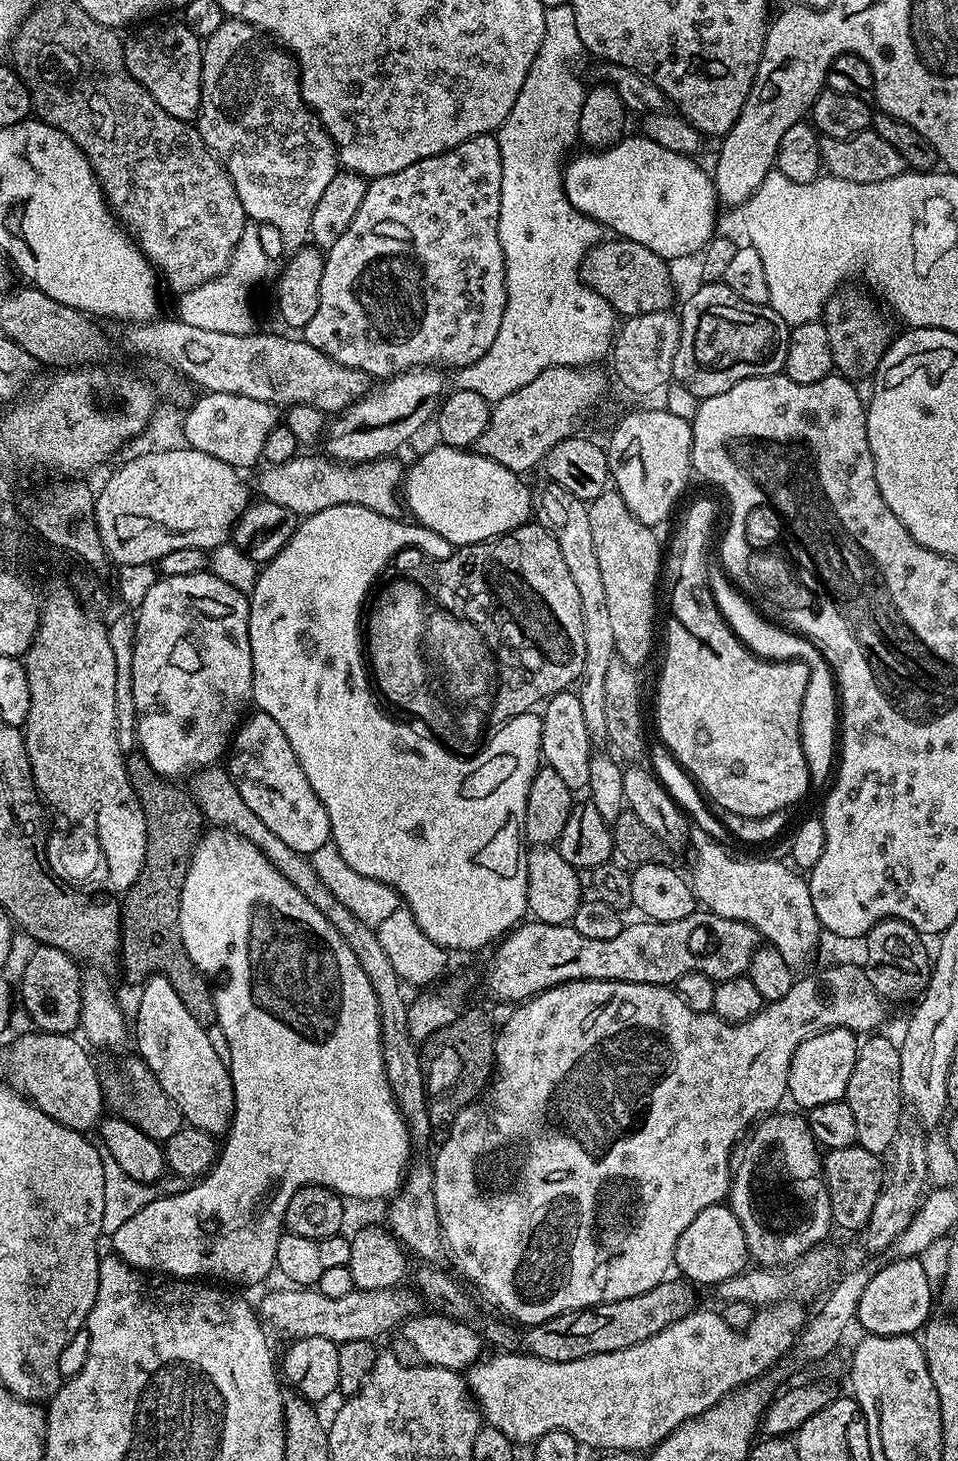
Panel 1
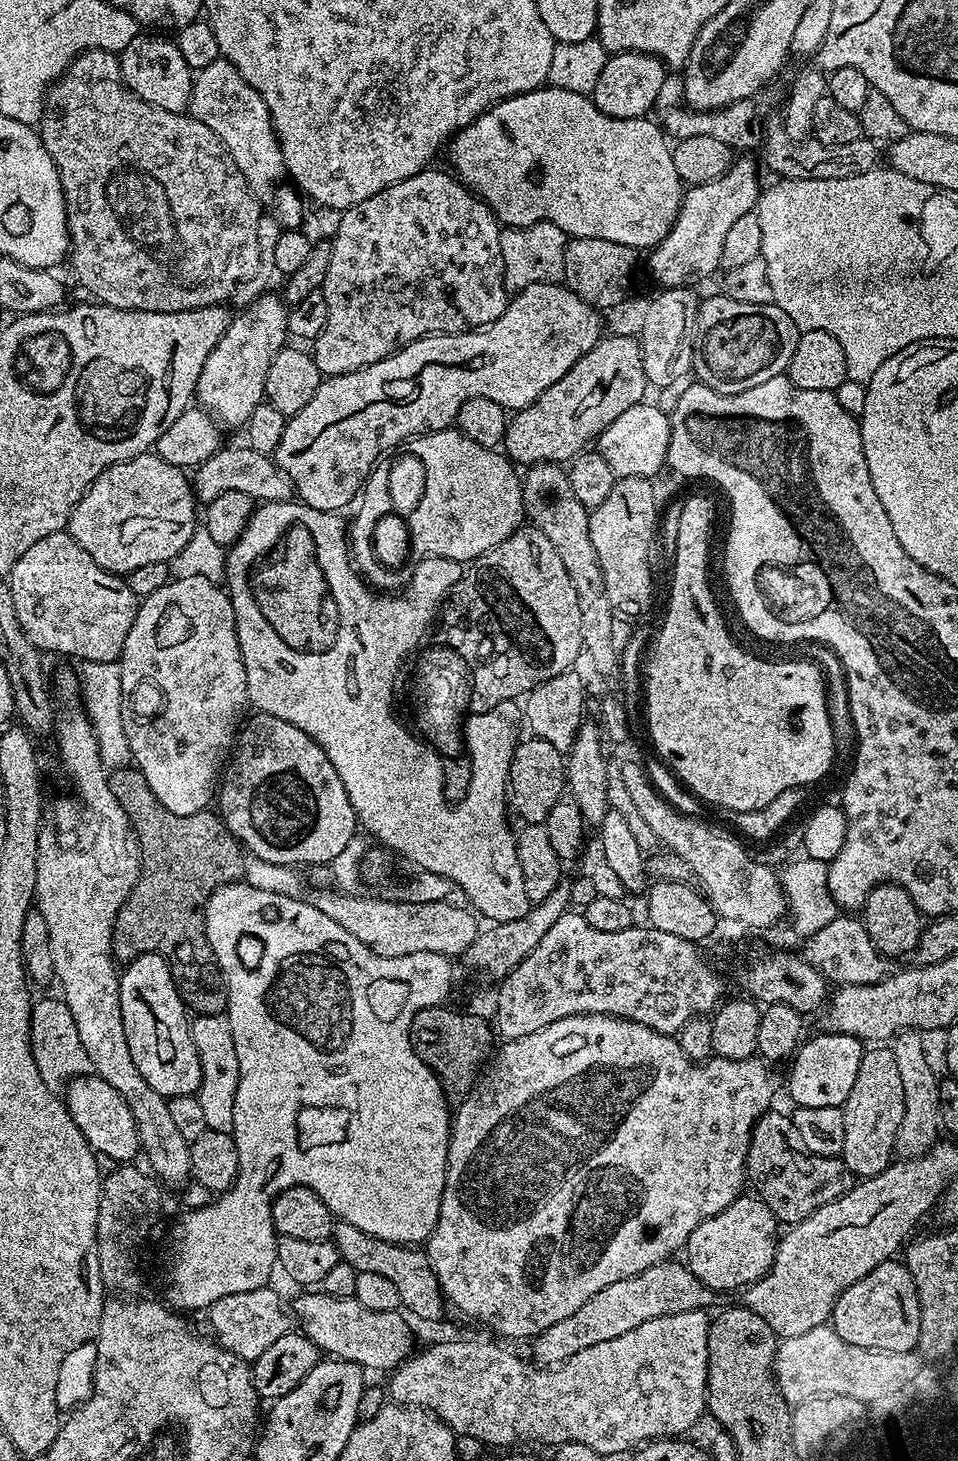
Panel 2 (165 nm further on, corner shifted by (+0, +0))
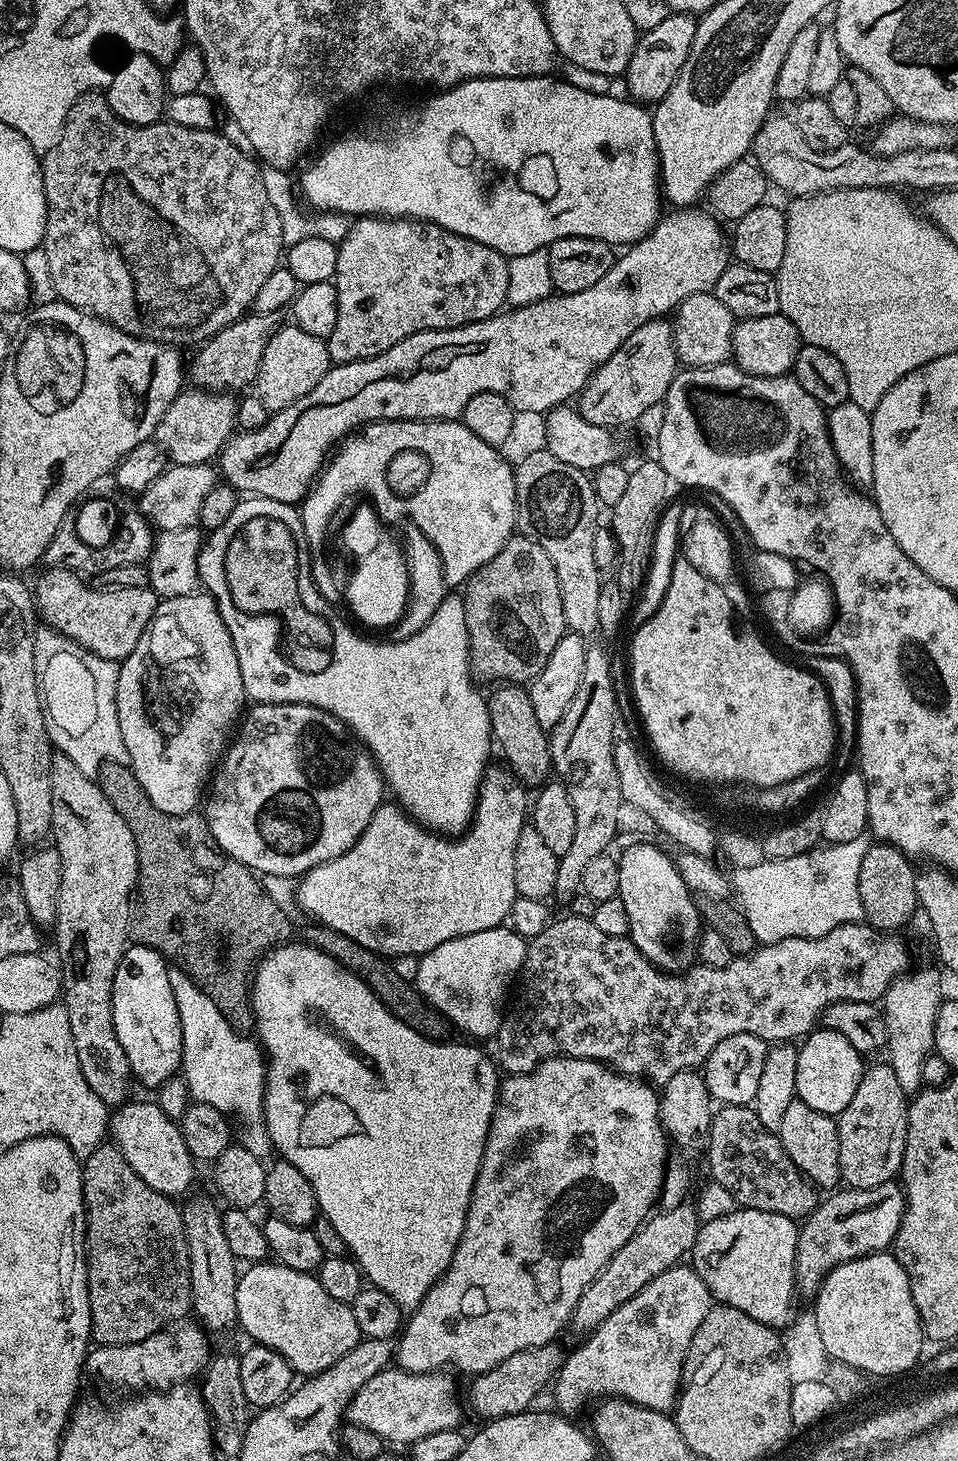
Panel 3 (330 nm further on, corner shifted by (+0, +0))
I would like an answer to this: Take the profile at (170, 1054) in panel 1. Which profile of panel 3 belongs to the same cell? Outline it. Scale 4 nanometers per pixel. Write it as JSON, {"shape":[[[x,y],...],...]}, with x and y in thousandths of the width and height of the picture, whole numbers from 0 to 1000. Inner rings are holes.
{"shape":[[[139,645],[130,649],[123,658],[117,676],[119,708],[123,708],[127,719],[132,719],[139,737],[158,746],[183,737],[191,727],[190,702],[177,678],[176,662],[176,658],[167,652]]]}

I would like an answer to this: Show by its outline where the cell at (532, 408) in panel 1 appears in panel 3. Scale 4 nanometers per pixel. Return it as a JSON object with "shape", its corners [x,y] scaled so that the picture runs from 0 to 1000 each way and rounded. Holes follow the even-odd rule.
{"shape":[[[697,218],[680,219],[674,220],[674,223],[666,223],[666,226],[662,226],[662,229],[658,229],[658,231],[649,234],[647,239],[628,251],[622,253],[603,272],[603,281],[612,286],[612,289],[620,289],[620,292],[646,294],[650,290],[663,291],[678,278],[692,274],[708,254],[703,224],[703,220]]]}

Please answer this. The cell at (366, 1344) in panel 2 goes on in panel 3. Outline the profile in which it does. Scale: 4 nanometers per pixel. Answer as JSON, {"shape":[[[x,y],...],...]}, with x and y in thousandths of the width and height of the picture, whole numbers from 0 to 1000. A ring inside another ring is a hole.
{"shape":[[[272,864],[259,867],[256,867],[249,871],[246,877],[246,903],[249,908],[255,908],[255,912],[260,914],[260,918],[278,921],[283,925],[288,925],[299,932],[299,933],[305,936],[306,940],[312,940],[314,943],[320,943],[323,942],[329,942],[331,939],[338,939],[344,935],[349,935],[356,931],[357,929],[365,924],[370,924],[370,921],[376,919],[378,915],[376,913],[376,908],[374,905],[370,905],[370,899],[366,895],[357,891],[353,891],[349,888],[344,888],[344,886],[340,886],[340,883],[336,883],[333,875],[327,871],[312,871],[311,869],[303,869],[297,865],[289,865],[287,864]]]}

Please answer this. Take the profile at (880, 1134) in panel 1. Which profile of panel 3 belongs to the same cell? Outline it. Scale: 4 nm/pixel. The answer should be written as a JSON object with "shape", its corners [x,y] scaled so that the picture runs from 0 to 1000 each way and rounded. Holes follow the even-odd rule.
{"shape":[[[926,727],[903,730],[902,737],[887,752],[887,757],[879,760],[873,773],[877,782],[877,807],[885,813],[911,813],[936,807],[948,770],[949,751],[937,743],[937,738]]]}

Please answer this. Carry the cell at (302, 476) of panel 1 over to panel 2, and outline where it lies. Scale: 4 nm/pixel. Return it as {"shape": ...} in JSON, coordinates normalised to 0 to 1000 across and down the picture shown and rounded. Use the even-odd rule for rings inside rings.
{"shape":[[[252,305],[252,307],[231,306],[215,316],[211,316],[203,323],[203,339],[206,343],[216,344],[228,341],[228,338],[240,338],[240,335],[248,335],[257,338],[265,344],[287,344],[305,342],[307,335],[303,327],[289,319],[287,314],[278,311],[269,311],[269,308]]]}

